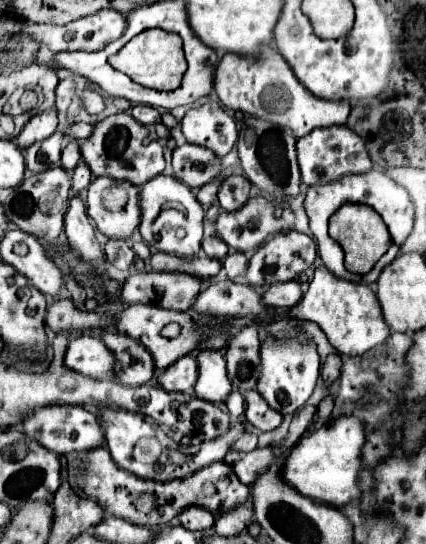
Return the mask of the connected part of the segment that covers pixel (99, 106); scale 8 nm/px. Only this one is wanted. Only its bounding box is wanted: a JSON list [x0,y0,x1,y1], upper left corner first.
[81,92,105,114]

